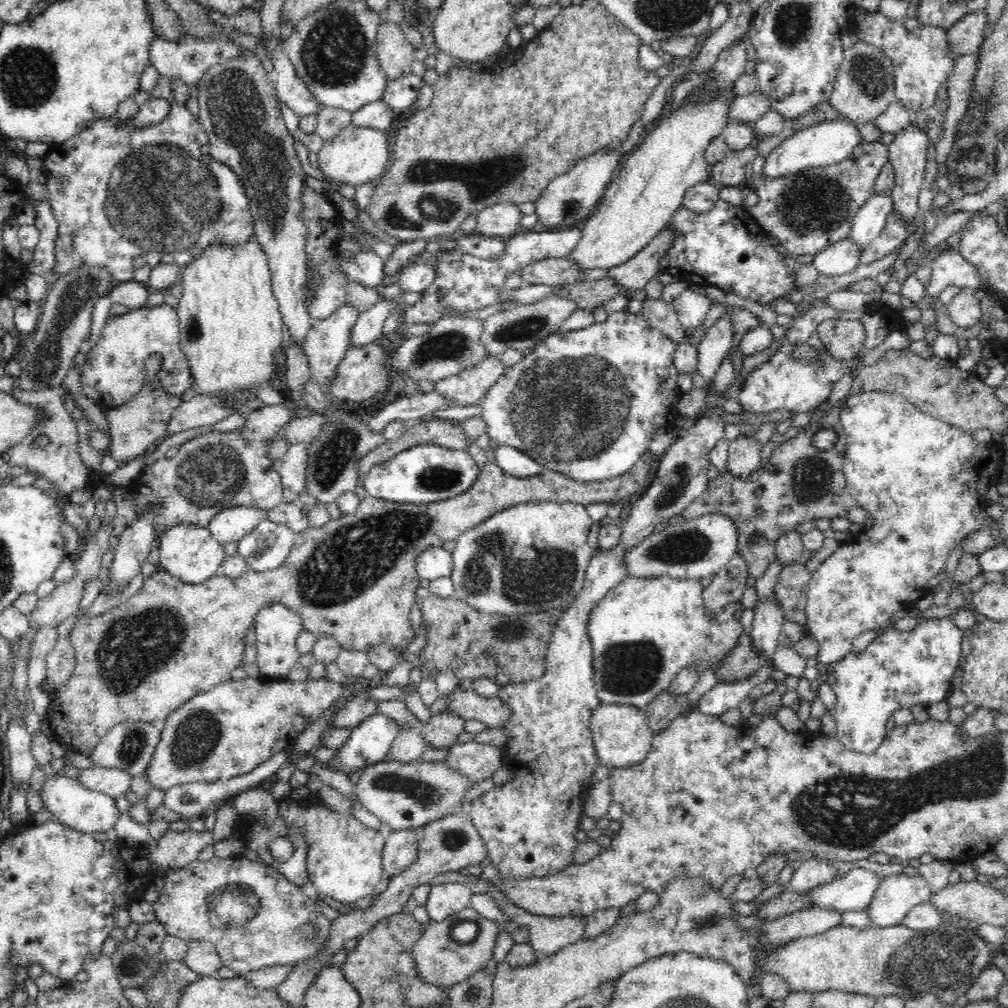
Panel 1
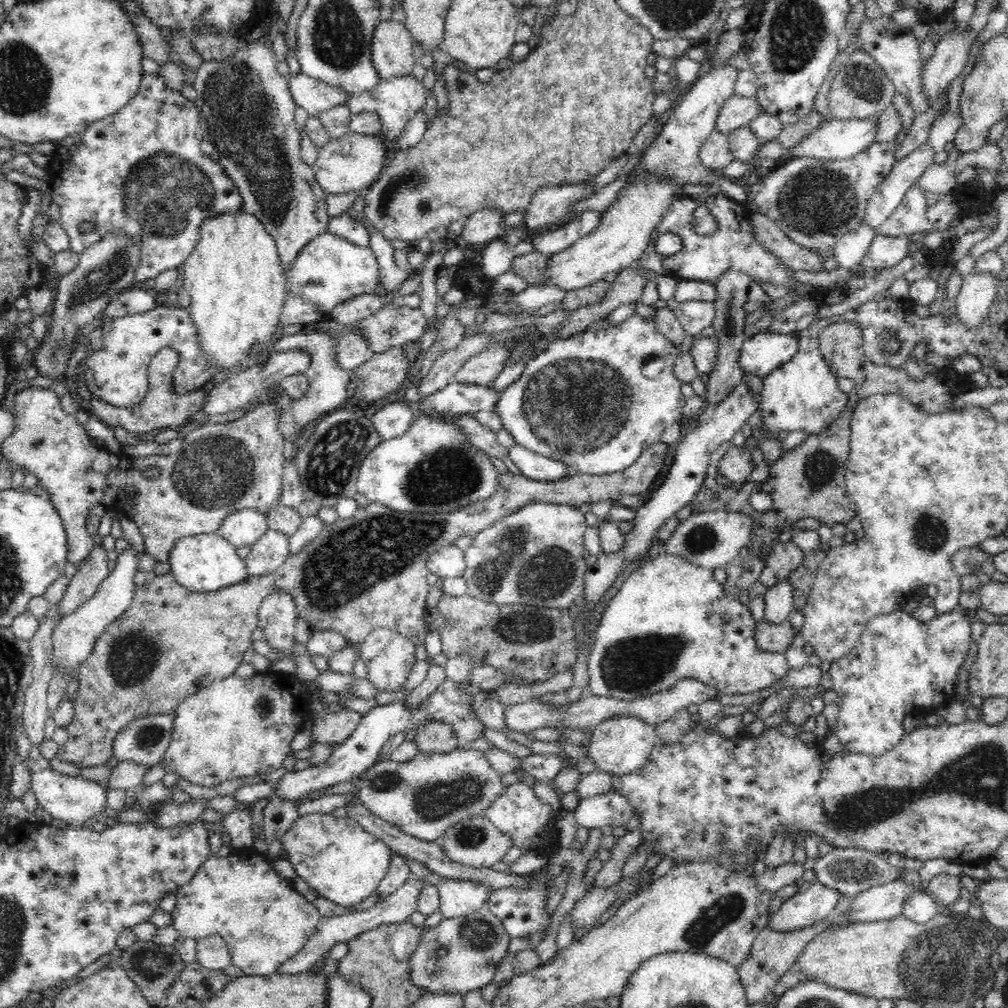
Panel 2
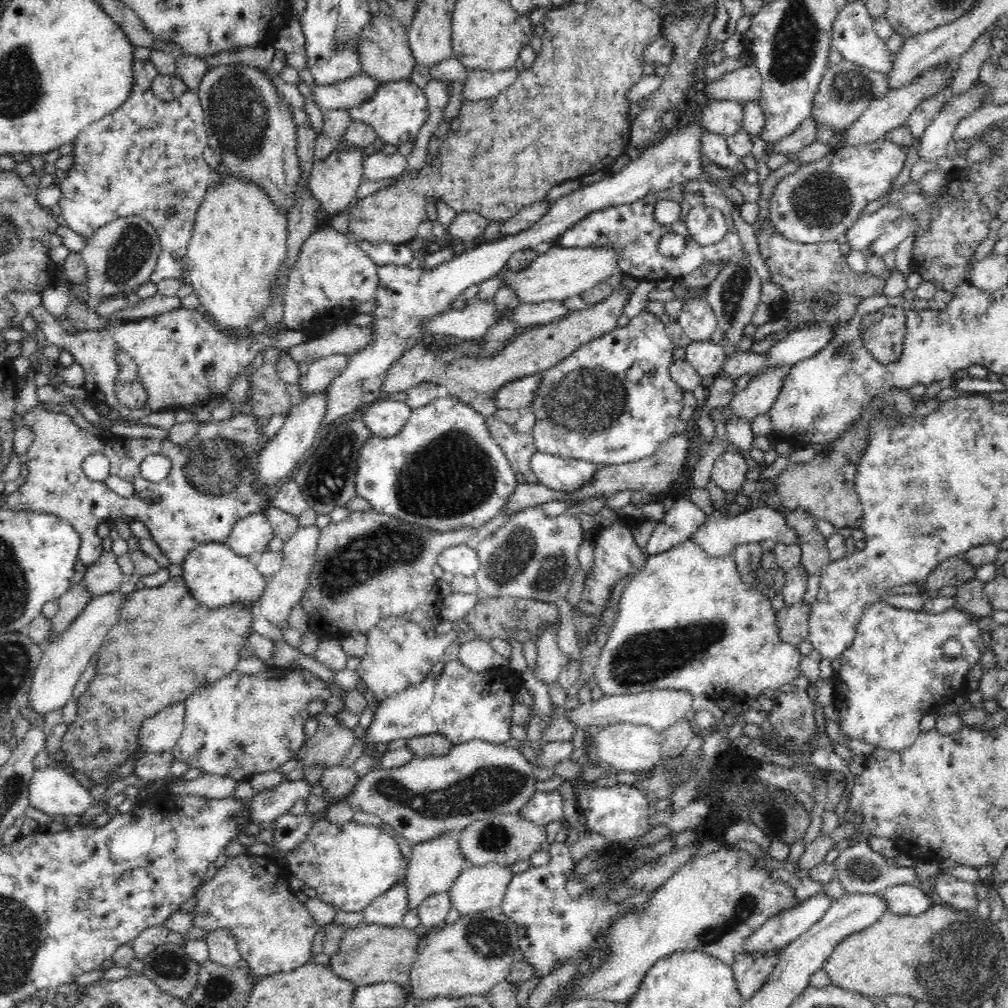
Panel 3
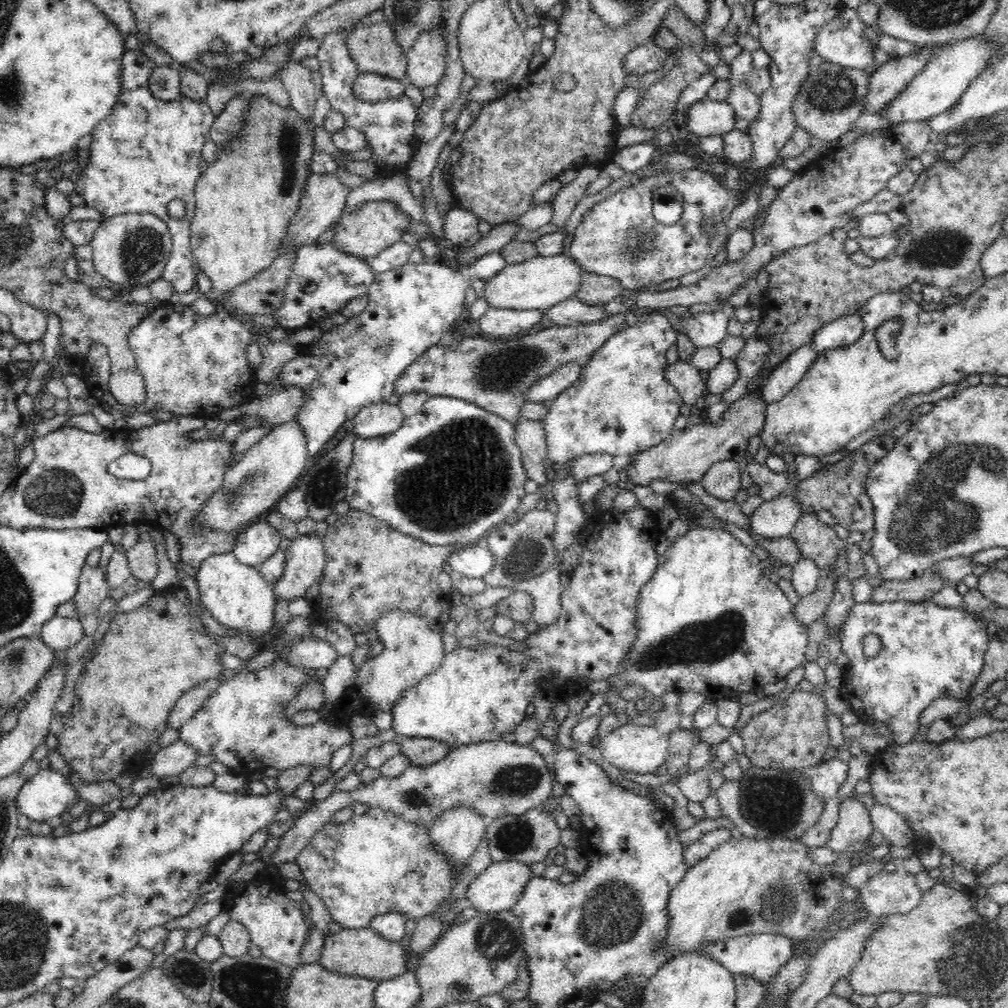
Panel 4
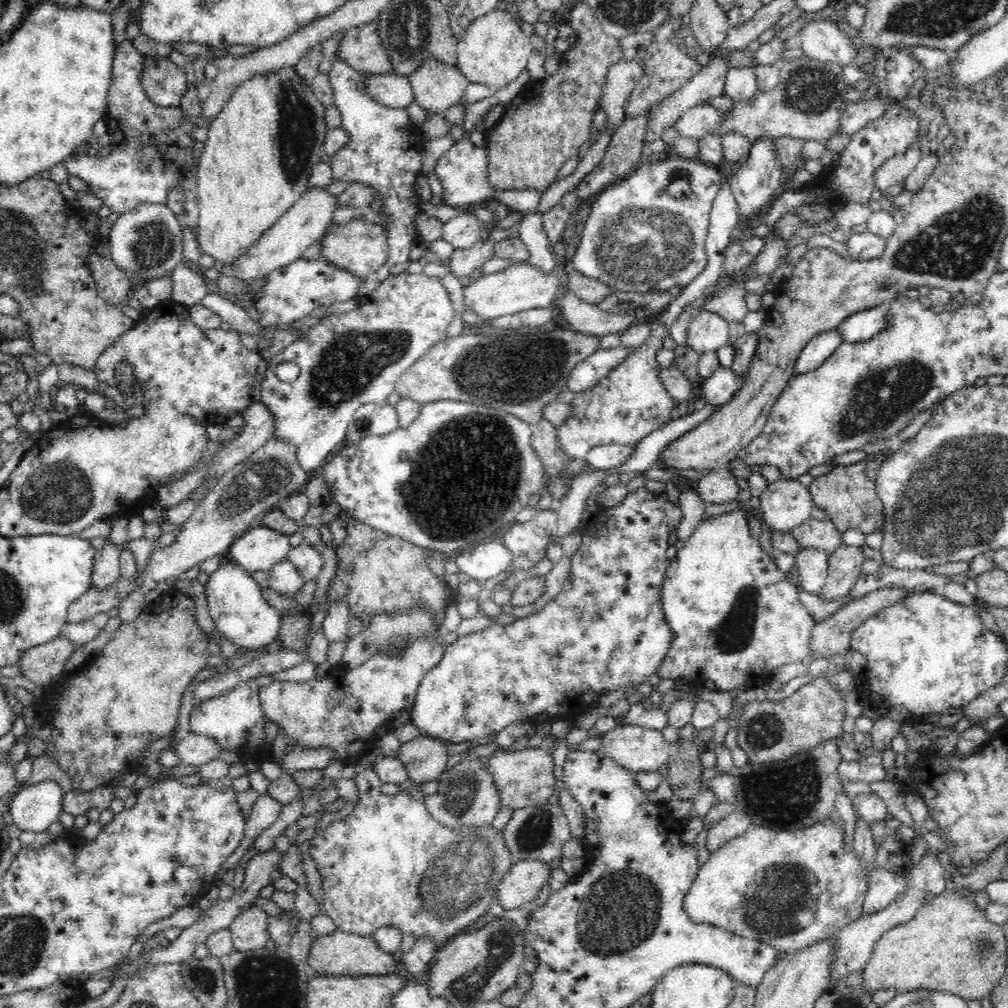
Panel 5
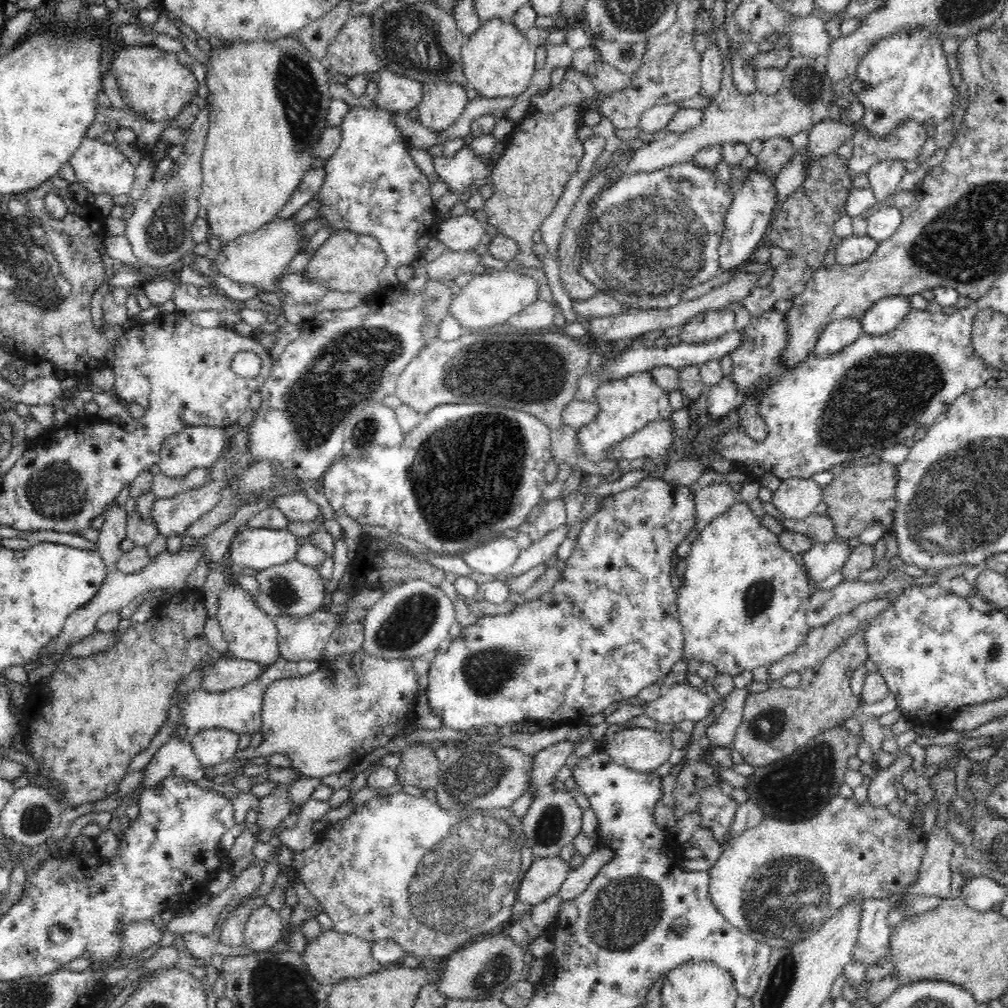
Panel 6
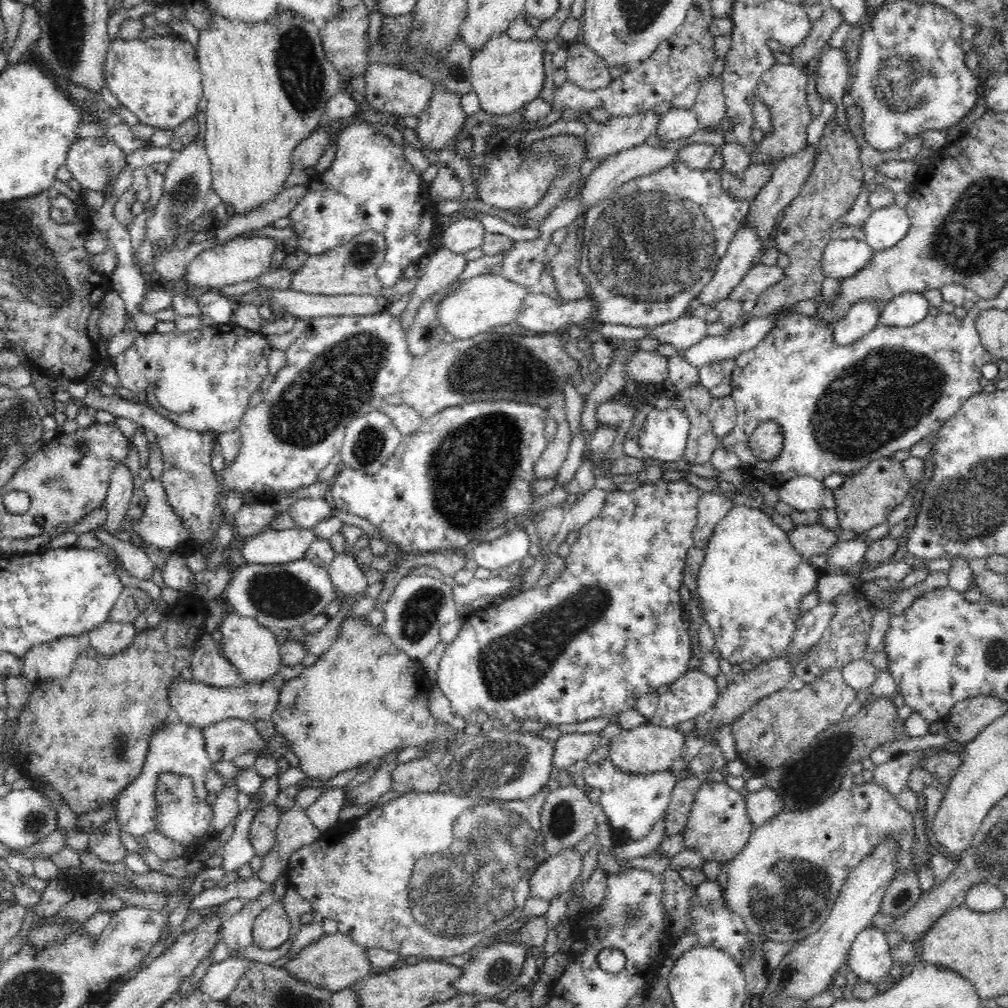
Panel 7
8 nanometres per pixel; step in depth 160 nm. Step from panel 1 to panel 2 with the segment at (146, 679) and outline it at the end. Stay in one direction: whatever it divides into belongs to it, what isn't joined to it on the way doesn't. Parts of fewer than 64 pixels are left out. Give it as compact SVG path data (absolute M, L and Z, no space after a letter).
M662 442L652 444L652 446L649 446L641 452L641 455L637 458L637 461L632 464L632 466L629 466L622 472L612 472L612 474L573 474L555 481L541 481L526 478L524 475L511 473L510 471L502 474L500 473L499 483L494 495L490 498L470 503L469 505L463 506L462 508L449 513L434 513L434 511L431 513L402 512L371 501L365 507L358 506L357 511L352 518L344 520L339 518L336 522L333 522L330 525L325 524L322 532L320 532L320 534L316 536L311 543L304 546L301 551L291 555L289 554L286 562L277 569L274 569L265 575L250 575L246 580L240 582L240 584L232 584L232 586L228 586L228 588L220 588L220 590L216 592L206 592L206 594L203 594L202 592L193 592L190 589L186 589L184 586L178 584L178 581L174 578L172 573L154 575L154 577L149 579L143 586L136 586L133 602L130 608L128 608L128 610L126 610L120 618L116 618L116 620L114 620L114 624L110 624L110 626L106 628L106 632L104 632L104 634L98 638L98 642L95 643L96 646L94 646L92 654L90 654L90 656L84 660L84 664L78 668L76 675L78 676L77 678L79 678L79 686L76 692L76 698L73 700L74 720L72 720L72 723L65 728L68 732L68 740L64 745L59 746L57 757L65 762L73 762L76 767L80 768L96 766L98 764L104 765L104 763L111 756L113 756L112 747L114 740L116 740L116 734L118 734L118 732L120 732L120 730L122 730L128 722L132 722L132 720L136 720L144 716L174 714L179 704L185 698L188 698L188 696L196 694L196 692L198 692L201 688L206 688L211 682L214 682L214 680L222 680L228 678L228 676L234 675L240 664L244 663L244 653L253 644L253 633L259 628L259 607L261 606L261 603L273 593L288 593L289 596L292 596L294 603L296 603L299 618L306 621L314 632L338 632L341 636L344 636L344 639L350 647L357 648L360 643L366 641L366 638L372 631L384 628L400 633L400 635L406 637L406 639L412 641L412 643L418 644L418 646L420 646L420 644L424 644L428 633L426 632L424 625L424 617L427 615L429 609L426 605L426 597L432 588L427 581L428 570L426 563L428 557L431 554L434 554L437 547L454 545L454 540L460 538L460 536L473 537L481 530L484 530L484 528L492 526L492 524L494 524L497 520L500 520L503 516L508 516L509 514L520 510L520 508L527 504L550 503L567 504L579 507L580 504L590 505L594 502L606 502L606 500L616 502L623 494L640 494L641 492L648 490L649 486L652 482L654 482L656 476L658 476L658 472L660 472L660 468L662 468L662 464L664 462L664 456L667 455L670 448L673 448L673 446Z

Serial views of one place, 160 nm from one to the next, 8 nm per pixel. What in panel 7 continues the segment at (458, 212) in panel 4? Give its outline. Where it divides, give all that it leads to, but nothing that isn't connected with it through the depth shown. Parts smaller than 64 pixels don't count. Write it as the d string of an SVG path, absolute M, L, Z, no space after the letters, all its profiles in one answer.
M464 216L446 227L441 236L442 243L449 251L468 255L470 250L483 246L485 226L482 220L475 219L474 216Z

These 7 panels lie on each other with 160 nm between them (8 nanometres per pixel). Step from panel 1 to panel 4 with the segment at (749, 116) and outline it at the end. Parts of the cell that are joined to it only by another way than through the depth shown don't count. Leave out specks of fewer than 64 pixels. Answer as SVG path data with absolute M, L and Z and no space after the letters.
M704 98L692 105L684 120L688 123L687 135L694 139L708 136L723 136L735 130L737 115L728 101Z

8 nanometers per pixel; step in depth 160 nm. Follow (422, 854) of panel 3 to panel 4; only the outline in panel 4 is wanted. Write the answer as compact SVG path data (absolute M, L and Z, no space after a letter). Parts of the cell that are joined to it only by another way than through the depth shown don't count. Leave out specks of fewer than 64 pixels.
M456 806L438 816L438 820L429 828L429 836L433 846L458 869L469 865L476 846L485 836L487 821L473 808Z

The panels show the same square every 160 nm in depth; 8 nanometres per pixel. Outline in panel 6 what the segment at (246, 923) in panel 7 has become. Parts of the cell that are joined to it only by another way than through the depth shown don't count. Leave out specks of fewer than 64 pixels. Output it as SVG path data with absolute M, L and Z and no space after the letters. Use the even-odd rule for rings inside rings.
M310 797L310 800L303 804L300 814L289 827L282 827L280 839L282 843L298 852L310 848L318 837L315 830L316 821L330 810L329 801L316 800ZM263 896L250 897L245 903L232 912L232 916L222 924L220 940L222 944L237 947L242 946L244 940L244 927L250 913L258 907L264 906L266 900Z

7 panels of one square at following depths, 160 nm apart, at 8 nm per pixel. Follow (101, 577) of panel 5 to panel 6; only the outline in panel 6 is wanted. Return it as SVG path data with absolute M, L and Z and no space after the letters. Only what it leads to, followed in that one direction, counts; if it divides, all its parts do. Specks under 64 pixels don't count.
M115 500L110 502L110 508L106 510L104 524L99 530L97 551L102 557L108 570L116 569L117 562L122 554L122 540L127 537L128 515L124 506L116 506Z

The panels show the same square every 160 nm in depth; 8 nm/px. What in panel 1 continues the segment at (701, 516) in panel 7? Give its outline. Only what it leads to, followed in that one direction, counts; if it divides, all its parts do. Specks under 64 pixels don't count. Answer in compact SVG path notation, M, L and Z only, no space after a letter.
M739 435L730 441L727 469L734 476L744 476L754 472L762 464L762 445L755 435Z

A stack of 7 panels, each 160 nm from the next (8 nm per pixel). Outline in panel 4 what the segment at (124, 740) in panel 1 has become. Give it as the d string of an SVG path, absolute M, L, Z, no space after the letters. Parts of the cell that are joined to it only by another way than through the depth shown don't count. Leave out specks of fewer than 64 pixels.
M216 679L206 680L190 690L184 691L184 694L176 699L175 705L170 711L168 726L179 732L180 728L203 706L204 700L215 690L218 681Z

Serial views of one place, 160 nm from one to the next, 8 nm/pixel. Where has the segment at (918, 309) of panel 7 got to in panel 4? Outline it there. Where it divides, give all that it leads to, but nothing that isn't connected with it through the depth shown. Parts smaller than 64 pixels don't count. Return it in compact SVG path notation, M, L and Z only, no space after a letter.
M857 314L843 316L816 330L808 345L817 352L824 353L826 350L856 342L863 332L864 325Z

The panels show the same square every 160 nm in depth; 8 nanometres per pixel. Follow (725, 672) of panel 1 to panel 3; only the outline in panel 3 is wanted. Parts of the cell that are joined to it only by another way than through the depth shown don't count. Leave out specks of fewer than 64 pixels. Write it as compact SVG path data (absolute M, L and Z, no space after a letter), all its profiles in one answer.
M804 602L776 611L776 627L782 641L798 647L809 636L810 607Z

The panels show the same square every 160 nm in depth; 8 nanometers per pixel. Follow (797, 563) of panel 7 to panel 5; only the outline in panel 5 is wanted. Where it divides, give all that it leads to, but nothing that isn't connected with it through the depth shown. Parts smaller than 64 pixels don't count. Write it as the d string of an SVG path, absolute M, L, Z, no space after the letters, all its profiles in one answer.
M748 488L742 489L740 491L740 498L737 498L737 501L744 507L746 506L746 510L743 508L735 509L703 520L696 527L692 536L685 540L684 546L677 550L674 559L669 561L666 576L664 577L664 584L662 584L662 612L664 612L664 617L666 621L668 621L668 625L670 625L672 633L674 633L674 640L672 640L672 646L670 646L670 650L668 650L668 656L666 656L664 662L662 662L662 668L656 670L656 674L661 679L684 678L686 682L689 682L693 690L700 687L703 682L706 681L713 682L716 685L717 691L734 690L734 688L744 688L744 686L756 684L756 678L762 678L764 674L768 673L768 678L770 678L772 670L780 666L798 662L807 663L811 655L810 640L812 630L816 626L815 620L808 613L804 605L800 603L800 586L796 587L794 584L790 584L790 582L786 581L786 572L782 572L776 567L774 559L768 557L768 555L762 551L758 539L754 539L754 537L750 535L750 530L748 529L748 515L751 510L748 504L751 496Z

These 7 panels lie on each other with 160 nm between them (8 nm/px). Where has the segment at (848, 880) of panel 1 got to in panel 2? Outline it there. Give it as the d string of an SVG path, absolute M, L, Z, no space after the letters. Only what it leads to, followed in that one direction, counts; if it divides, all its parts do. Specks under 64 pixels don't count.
M808 883L794 896L786 899L767 922L776 931L799 931L835 915L834 908L842 900L838 889L815 883Z

